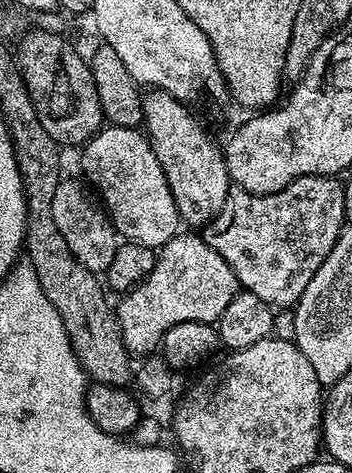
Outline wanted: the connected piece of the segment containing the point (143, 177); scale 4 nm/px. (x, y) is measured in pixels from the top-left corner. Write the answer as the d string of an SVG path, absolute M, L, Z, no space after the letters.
M104 126L87 141L82 152L83 172L99 191L102 207L124 241L158 250L176 236L181 217L171 187L157 154L153 154L151 141L139 128Z

